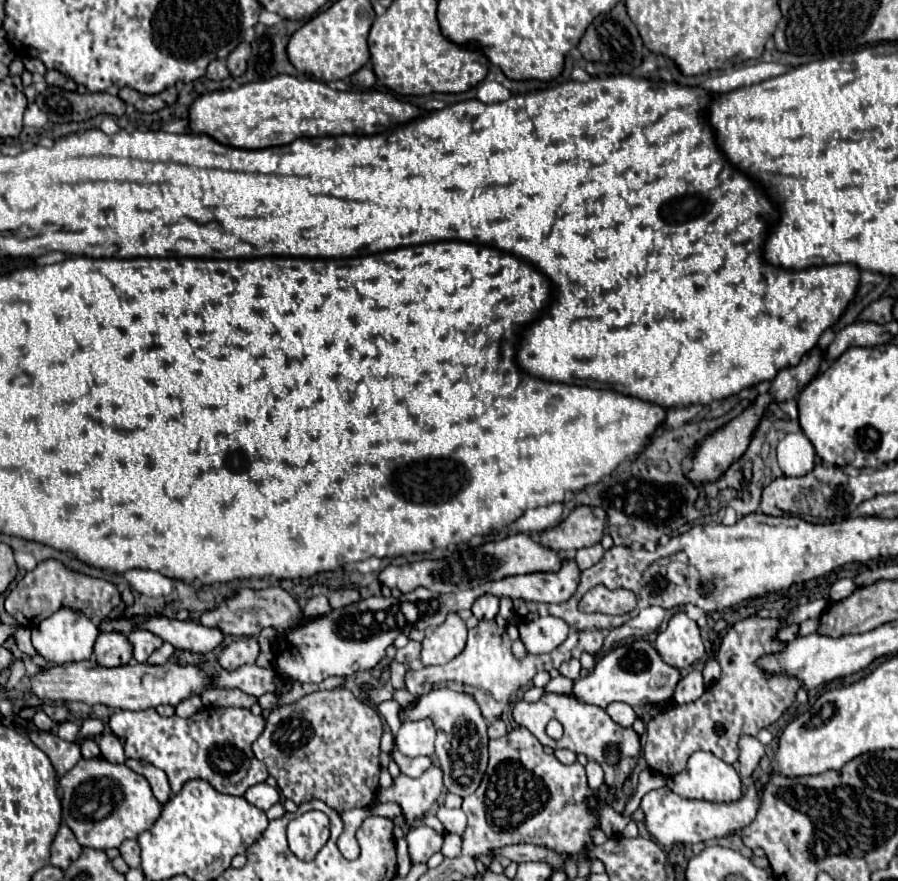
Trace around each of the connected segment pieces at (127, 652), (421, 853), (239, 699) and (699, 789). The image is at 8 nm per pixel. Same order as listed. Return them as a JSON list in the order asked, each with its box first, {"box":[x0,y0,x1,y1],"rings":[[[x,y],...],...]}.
[{"box":[94,631,132,667],"rings":[[[102,631],[96,639],[94,653],[100,665],[104,667],[116,667],[126,665],[132,659],[132,643],[124,633],[118,631]]]},{"box":[406,825,444,863],"rings":[[[420,825],[420,827],[412,827],[406,833],[406,843],[408,843],[408,855],[412,859],[412,863],[426,863],[436,851],[440,851],[444,837],[440,833],[436,833],[432,827]]]},{"box":[200,689,256,707],"rings":[[[210,689],[210,691],[204,691],[200,697],[206,707],[210,705],[214,707],[252,707],[256,703],[256,697],[252,695],[246,695],[242,691],[224,691],[224,689]]]},{"box":[668,751,742,803],"rings":[[[696,751],[688,767],[668,779],[668,787],[686,799],[706,799],[728,803],[742,795],[736,769],[708,751]]]}]

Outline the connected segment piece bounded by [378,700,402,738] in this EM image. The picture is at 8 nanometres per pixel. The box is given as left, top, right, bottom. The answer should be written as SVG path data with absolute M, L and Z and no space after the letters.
M394 700L386 701L378 705L378 711L381 716L385 719L389 726L392 735L396 737L402 722L399 719L400 704Z

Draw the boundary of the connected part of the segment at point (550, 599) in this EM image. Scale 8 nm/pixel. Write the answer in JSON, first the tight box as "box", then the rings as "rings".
{"box":[474,555,580,603],"rings":[[[564,555],[564,559],[568,561],[564,561],[560,573],[528,573],[528,575],[506,577],[504,581],[492,581],[480,585],[474,591],[474,597],[492,593],[496,597],[508,597],[512,601],[524,599],[536,603],[564,603],[576,591],[580,575],[574,557]]]}

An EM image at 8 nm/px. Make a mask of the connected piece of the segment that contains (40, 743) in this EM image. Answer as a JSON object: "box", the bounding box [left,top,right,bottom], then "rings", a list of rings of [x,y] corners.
{"box":[30,731,80,779],"rings":[[[30,731],[30,739],[32,743],[42,749],[50,763],[56,769],[56,777],[60,779],[62,775],[66,775],[78,761],[80,761],[80,745],[78,743],[68,743],[62,741],[58,735],[54,733],[44,733],[44,731]]]}

